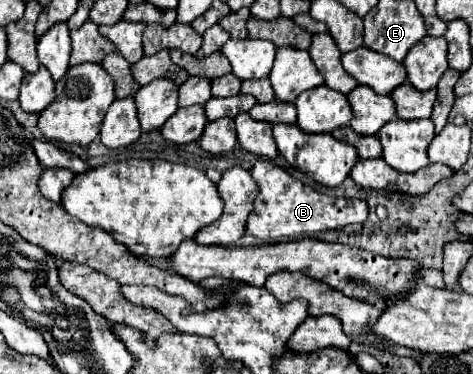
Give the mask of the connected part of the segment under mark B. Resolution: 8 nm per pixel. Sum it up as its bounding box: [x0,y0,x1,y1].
[248,161,368,243]

